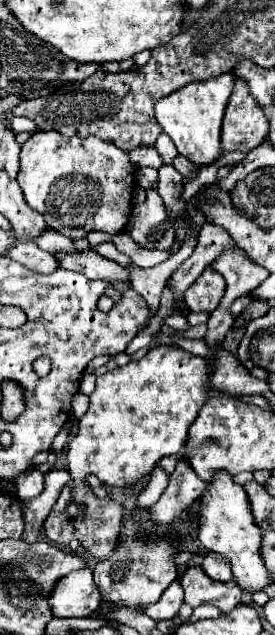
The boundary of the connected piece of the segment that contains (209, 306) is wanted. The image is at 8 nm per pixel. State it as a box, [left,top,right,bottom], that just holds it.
[186,266,224,312]

